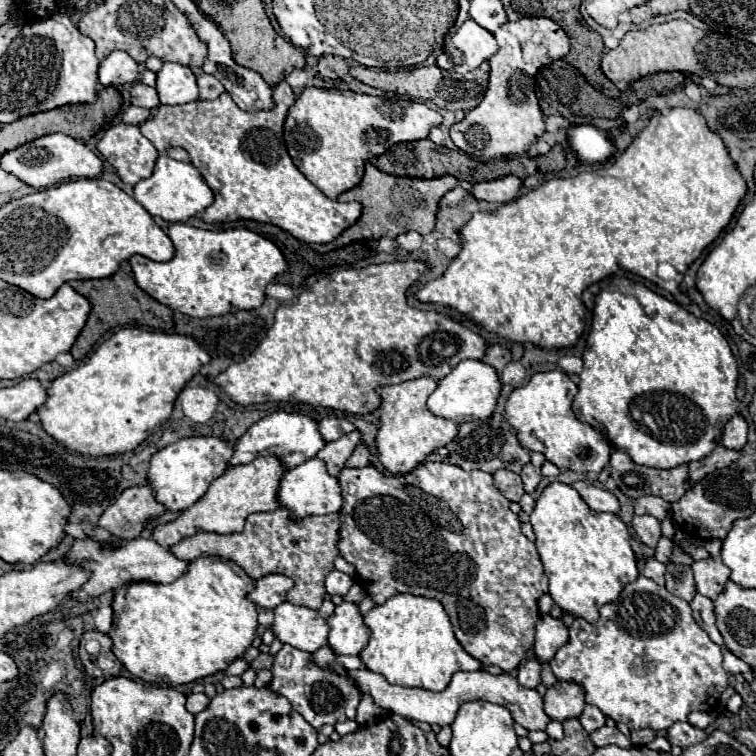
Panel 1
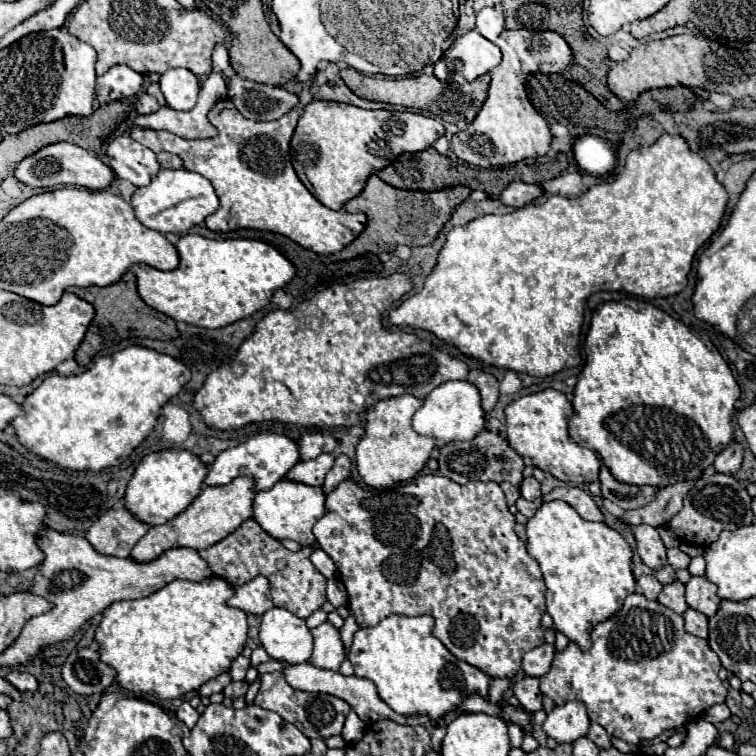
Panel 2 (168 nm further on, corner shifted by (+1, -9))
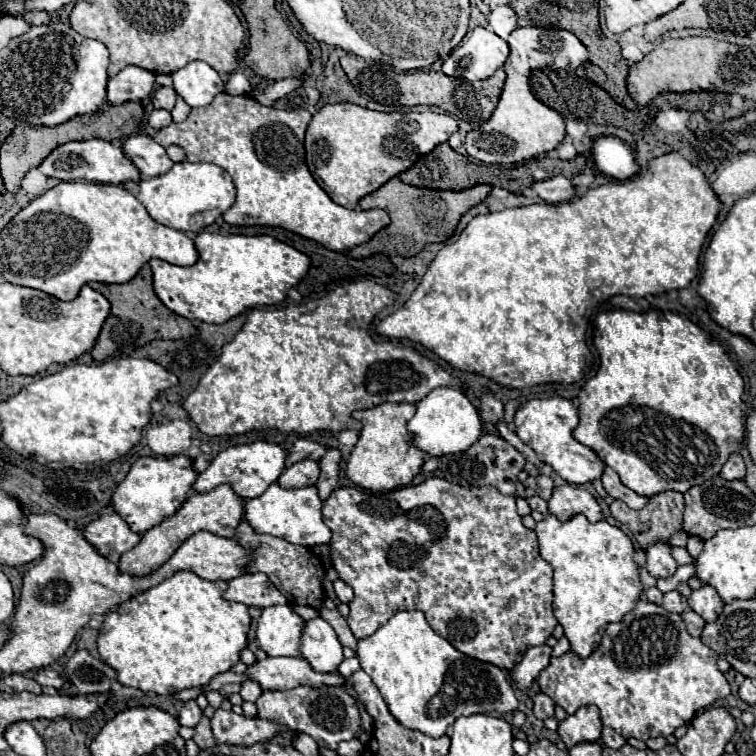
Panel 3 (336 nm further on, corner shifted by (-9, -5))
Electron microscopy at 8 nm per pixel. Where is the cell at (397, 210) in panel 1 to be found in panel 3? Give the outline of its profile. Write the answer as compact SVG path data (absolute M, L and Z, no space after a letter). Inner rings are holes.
M390 179L386 181L378 191L366 195L360 199L360 209L384 209L390 215L390 225L378 231L374 239L350 249L346 255L352 259L364 259L374 253L384 253L388 257L400 255L400 257L414 257L418 255L428 243L442 243L446 241L460 217L474 205L478 205L488 193L490 185L474 185L464 191L434 191L434 189L422 189L422 187L412 187L402 183L400 179Z

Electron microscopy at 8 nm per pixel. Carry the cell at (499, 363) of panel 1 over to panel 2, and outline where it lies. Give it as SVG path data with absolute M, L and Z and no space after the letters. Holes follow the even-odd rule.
M478 369L470 371L468 381L480 391L480 399L482 399L482 409L486 411L486 415L490 415L490 411L496 405L498 399L498 381L490 375L490 373L482 373Z

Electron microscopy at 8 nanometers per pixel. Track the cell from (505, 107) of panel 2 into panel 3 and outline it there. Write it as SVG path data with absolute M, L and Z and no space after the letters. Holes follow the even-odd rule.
M516 15L516 29L510 33L510 37L506 37L504 39L508 45L510 45L510 57L506 59L506 63L504 63L504 71L506 71L506 83L504 83L504 89L502 89L502 95L500 95L500 101L498 101L498 105L496 105L496 109L494 109L494 113L492 113L492 117L486 121L486 123L482 123L482 127L478 129L478 133L474 133L474 135L466 135L466 151L468 151L468 155L470 157L476 157L478 161L482 161L482 163L494 163L494 165L500 165L500 163L518 163L518 161L524 161L524 159L530 159L530 157L536 157L536 155L542 155L542 153L548 153L548 151L552 151L562 139L564 139L564 135L566 135L566 131L564 131L564 119L554 111L554 109L550 109L550 107L544 107L544 103L540 103L534 95L532 95L532 91L530 91L530 73L534 71L534 69L544 69L544 67L550 67L550 69L566 69L568 73L572 73L572 71L576 71L586 59L588 59L588 51L586 51L586 47L580 43L580 39L574 35L574 33L570 33L570 31L564 31L564 29L542 29L542 27L520 27L517 25L517 15Z

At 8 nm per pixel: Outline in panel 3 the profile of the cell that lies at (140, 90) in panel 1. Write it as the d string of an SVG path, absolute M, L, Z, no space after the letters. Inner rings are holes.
M158 87L152 95L152 105L156 109L166 109L166 111L172 111L174 107L174 101L176 101L176 91L172 87Z

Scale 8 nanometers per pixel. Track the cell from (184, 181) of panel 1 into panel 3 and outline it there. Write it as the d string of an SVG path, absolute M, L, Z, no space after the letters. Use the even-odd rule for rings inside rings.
M174 163L174 167L158 177L140 181L138 201L146 207L148 215L178 231L202 231L212 225L236 199L236 187L230 175L212 163Z

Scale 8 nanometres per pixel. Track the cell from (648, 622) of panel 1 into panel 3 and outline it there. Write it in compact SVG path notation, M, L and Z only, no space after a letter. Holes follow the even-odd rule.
M640 599L640 601L636 603L636 607L634 607L628 615L624 615L622 621L618 621L618 623L610 623L610 627L606 629L606 633L602 635L602 643L600 643L600 647L598 647L590 657L578 657L578 655L572 653L572 651L564 653L562 657L552 657L550 665L540 673L540 677L538 677L538 685L540 685L540 689L542 689L542 691L544 691L544 693L546 693L546 695L556 703L556 705L564 707L566 713L574 713L578 707L582 707L582 705L590 705L590 703L592 703L592 705L596 705L596 707L600 709L600 715L602 715L602 723L604 723L604 725L612 727L614 731L618 731L618 733L620 733L622 737L626 737L626 739L634 737L634 739L640 739L640 741L648 741L648 739L652 739L652 737L668 737L668 735L672 735L680 725L688 725L688 723L692 721L692 717L694 717L696 711L706 709L706 707L710 707L714 701L726 699L726 697L730 695L730 685L728 685L726 677L722 675L722 671L718 669L716 661L718 661L718 655L716 655L714 651L710 651L710 647L706 647L698 637L688 635L688 631L686 631L686 623L684 623L682 615L674 615L674 613L666 611L662 605L646 603L644 599Z

